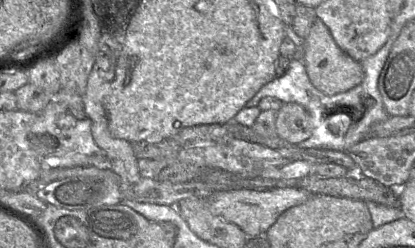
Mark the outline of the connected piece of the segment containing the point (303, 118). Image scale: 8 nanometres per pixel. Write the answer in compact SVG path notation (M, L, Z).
M283 103L276 112L276 132L291 144L299 144L312 134L312 120L309 112L300 104Z

